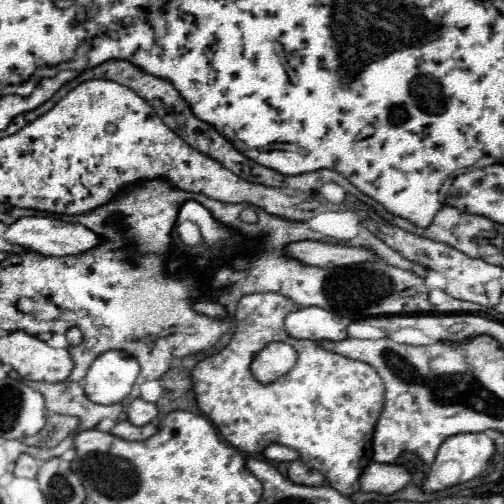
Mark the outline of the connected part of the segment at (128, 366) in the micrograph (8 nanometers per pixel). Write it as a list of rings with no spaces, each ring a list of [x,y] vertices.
[[[106,351],[90,365],[82,387],[88,399],[100,405],[114,405],[124,401],[140,373],[140,365],[124,351]]]

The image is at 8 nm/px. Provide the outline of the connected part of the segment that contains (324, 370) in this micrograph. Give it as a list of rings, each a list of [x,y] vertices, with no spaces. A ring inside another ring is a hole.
[[[252,293],[244,295],[236,303],[236,331],[228,347],[214,357],[206,357],[192,371],[198,407],[212,419],[222,437],[238,451],[246,455],[258,455],[272,443],[288,445],[300,453],[300,459],[308,467],[320,471],[334,489],[338,489],[344,495],[352,495],[360,489],[360,473],[372,461],[372,433],[384,403],[384,383],[380,381],[376,369],[372,369],[368,363],[326,351],[314,341],[290,337],[284,329],[284,317],[294,309],[296,305],[288,297],[278,293]],[[272,341],[292,345],[298,353],[298,361],[294,369],[288,371],[284,377],[270,385],[262,385],[250,373],[250,361],[256,351],[260,351]]]

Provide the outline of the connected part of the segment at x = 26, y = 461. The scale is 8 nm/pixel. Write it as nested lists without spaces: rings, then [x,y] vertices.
[[[22,453],[22,455],[18,457],[18,461],[16,461],[14,475],[16,475],[16,477],[36,477],[40,465],[42,465],[40,459],[34,459],[32,455]]]

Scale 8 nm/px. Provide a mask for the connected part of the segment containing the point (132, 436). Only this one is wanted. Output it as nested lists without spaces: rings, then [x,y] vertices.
[[[122,421],[122,423],[116,423],[110,433],[116,435],[116,437],[122,437],[126,441],[144,441],[148,437],[152,437],[154,433],[158,431],[158,427],[154,423],[148,423],[148,425],[142,425],[142,427],[136,427],[132,425],[130,421]]]

